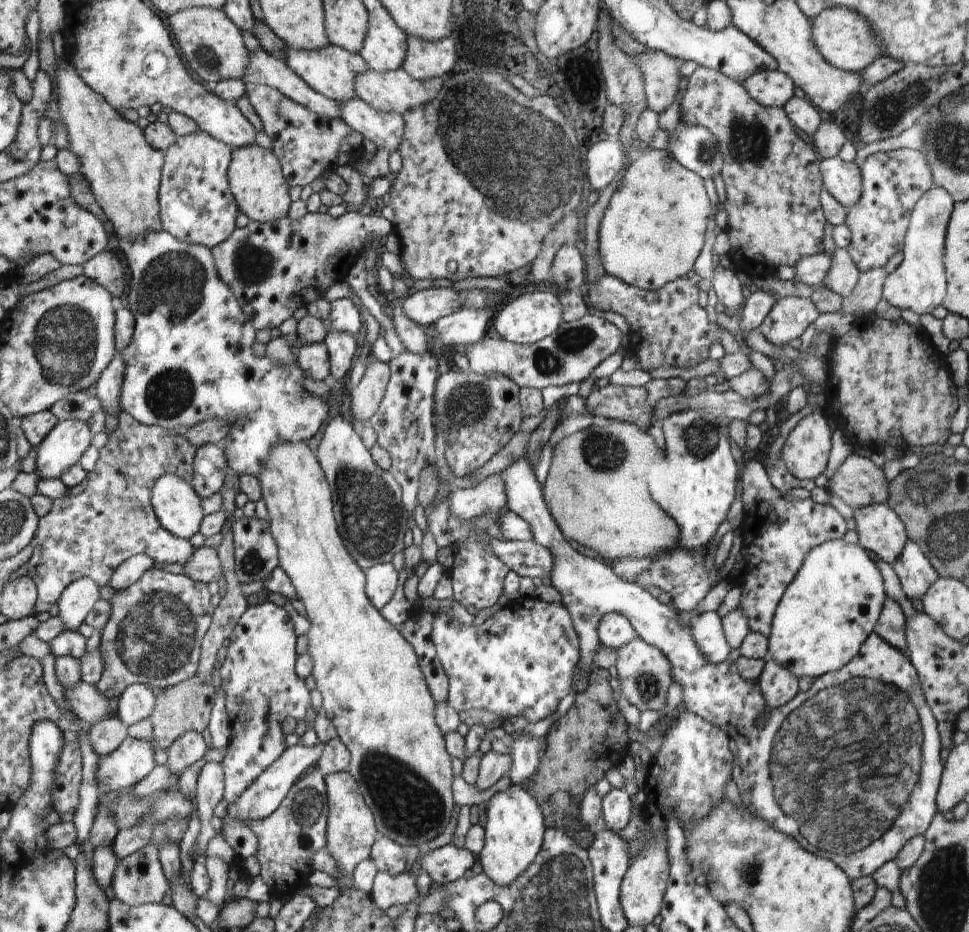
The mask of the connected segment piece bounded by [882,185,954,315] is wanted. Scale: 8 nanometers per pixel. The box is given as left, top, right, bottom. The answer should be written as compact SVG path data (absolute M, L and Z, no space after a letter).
M932 186L914 205L909 220L908 230L905 234L906 248L903 251L902 262L894 269L893 273L886 275L883 284L882 300L896 308L913 310L919 315L932 315L932 311L942 304L947 291L947 278L943 263L945 236L947 226L953 211L953 198L942 187Z

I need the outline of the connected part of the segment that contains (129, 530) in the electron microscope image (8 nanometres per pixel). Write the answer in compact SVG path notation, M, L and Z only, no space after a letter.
M121 411L117 427L109 434L107 444L99 449L96 466L87 473L88 486L78 495L64 495L53 500L51 509L40 517L40 526L32 542L34 550L27 562L27 575L37 583L36 613L46 612L56 604L66 588L79 578L88 577L98 586L106 586L113 573L133 555L147 554L155 562L184 564L196 552L193 544L160 526L151 505L151 490L158 478L167 472L179 472L191 482L196 448L185 436L165 427L148 426L133 415Z

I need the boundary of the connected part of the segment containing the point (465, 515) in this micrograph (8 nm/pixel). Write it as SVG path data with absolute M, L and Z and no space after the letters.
M495 473L470 489L455 488L449 498L451 515L461 521L470 521L486 513L502 514L501 510L507 504L504 481L500 473Z

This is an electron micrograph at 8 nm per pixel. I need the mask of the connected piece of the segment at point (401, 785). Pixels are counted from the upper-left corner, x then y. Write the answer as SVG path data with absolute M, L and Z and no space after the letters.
M286 441L280 444L268 454L268 460L263 462L262 472L257 476L261 486L261 495L264 504L270 515L270 524L273 537L277 542L279 552L280 568L288 575L291 580L299 600L304 603L307 619L310 621L310 628L307 633L308 646L307 651L313 658L312 676L315 678L316 688L322 695L322 713L325 714L337 730L337 737L349 748L351 760L347 770L358 782L362 796L366 804L377 819L378 830L384 837L393 839L394 842L403 847L416 845L420 847L424 842L430 842L436 838L440 832L446 830L448 818L452 814L452 806L455 802L452 800L452 760L448 747L444 744L442 730L438 722L434 722L434 699L430 694L428 685L422 676L418 664L418 657L409 642L404 640L401 632L396 626L386 621L380 611L373 605L365 590L366 574L356 561L348 554L340 535L338 534L338 525L333 511L333 502L331 499L331 490L326 480L324 471L318 462L317 456L314 456L305 442L291 443Z

